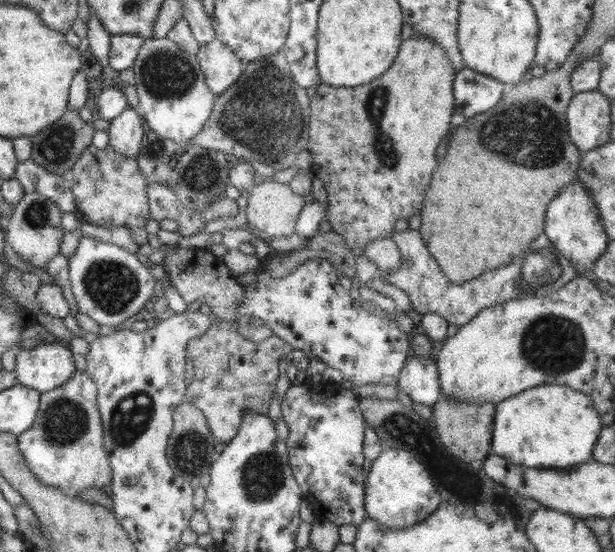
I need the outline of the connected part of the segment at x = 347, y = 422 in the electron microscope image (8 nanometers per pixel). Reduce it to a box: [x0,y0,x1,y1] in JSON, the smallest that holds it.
[281,378,367,527]

